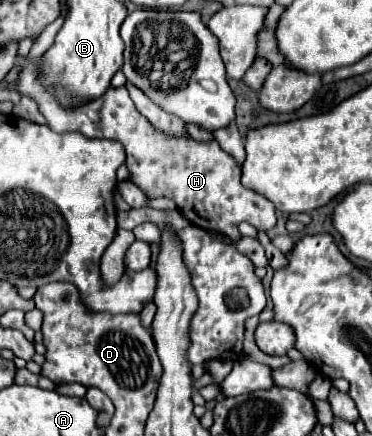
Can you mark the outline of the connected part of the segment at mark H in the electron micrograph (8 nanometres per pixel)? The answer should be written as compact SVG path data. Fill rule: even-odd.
M27 57L17 59L17 65L23 67L19 75L19 91L37 101L39 111L47 119L47 125L55 133L75 131L93 139L119 141L127 153L127 169L131 173L129 181L135 183L149 199L157 199L157 197L173 199L177 209L191 225L201 227L205 231L215 231L227 237L231 243L241 239L241 233L237 229L241 221L247 221L261 231L269 231L275 227L277 219L275 219L273 203L267 197L259 195L257 191L241 185L241 167L231 155L227 155L219 147L215 139L209 143L199 143L189 135L181 135L181 137L165 135L163 131L155 129L133 107L133 101L129 99L125 87L121 89L109 87L109 91L105 91L101 99L95 99L93 103L85 103L85 107L79 107L77 111L61 111L55 99L47 95L41 83L37 83L41 57L35 61L29 61Z

